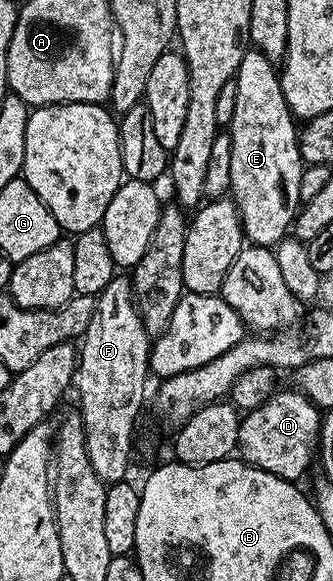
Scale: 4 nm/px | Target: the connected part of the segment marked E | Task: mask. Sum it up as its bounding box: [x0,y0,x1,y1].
[228,47,304,247]

